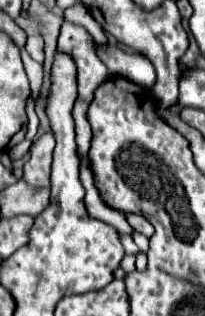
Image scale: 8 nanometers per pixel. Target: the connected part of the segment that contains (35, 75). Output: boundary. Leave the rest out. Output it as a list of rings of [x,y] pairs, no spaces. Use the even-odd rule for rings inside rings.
[[[30,56],[22,58],[24,66],[26,66],[26,74],[30,78],[30,86],[32,86],[32,100],[36,102],[40,96],[40,88],[42,88],[42,64],[34,62]]]

